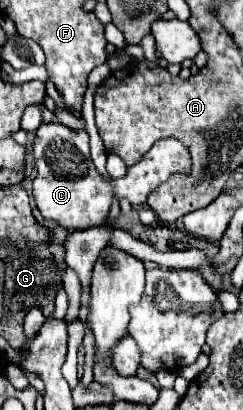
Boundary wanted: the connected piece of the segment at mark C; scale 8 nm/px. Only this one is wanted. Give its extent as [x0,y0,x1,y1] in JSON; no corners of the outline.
[33,123,191,229]

